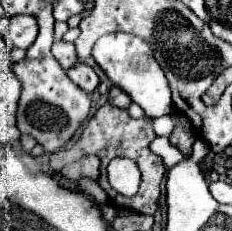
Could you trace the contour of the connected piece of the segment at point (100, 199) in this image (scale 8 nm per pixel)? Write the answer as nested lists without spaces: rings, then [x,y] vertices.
[[[80,179],[80,181],[78,181],[78,189],[80,189],[82,193],[90,195],[90,197],[96,201],[96,205],[100,205],[100,207],[108,203],[108,195],[102,191],[102,187],[100,187],[94,179]]]

